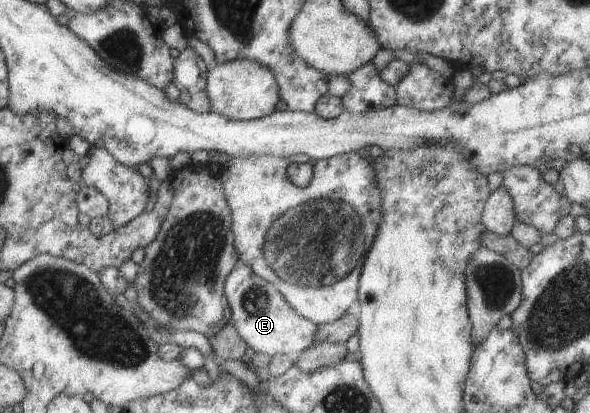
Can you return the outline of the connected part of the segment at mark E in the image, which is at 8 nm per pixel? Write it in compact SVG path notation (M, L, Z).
M239 263L227 275L223 293L229 305L230 322L247 347L271 357L275 354L288 354L294 358L297 353L309 348L315 342L315 326L297 315L271 283L254 275L249 267Z

